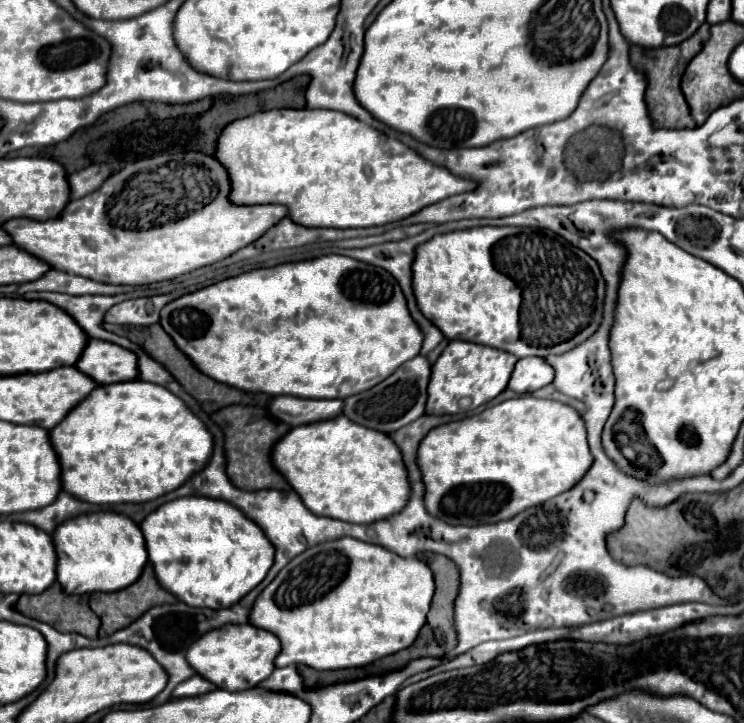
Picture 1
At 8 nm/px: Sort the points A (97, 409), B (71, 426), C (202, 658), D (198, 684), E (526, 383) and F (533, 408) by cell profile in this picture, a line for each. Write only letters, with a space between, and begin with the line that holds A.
A B
C
D
E
F

